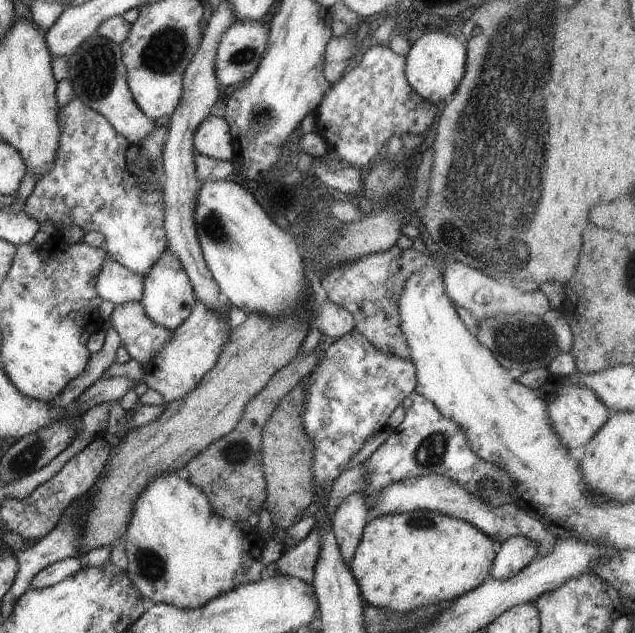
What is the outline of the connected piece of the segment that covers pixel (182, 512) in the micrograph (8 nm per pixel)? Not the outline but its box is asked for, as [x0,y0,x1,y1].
[124,471,268,609]

